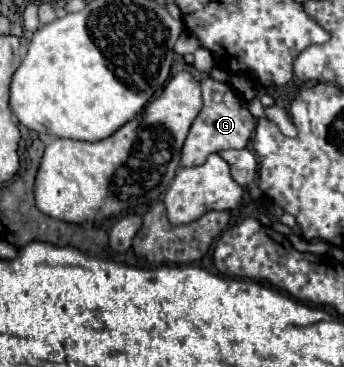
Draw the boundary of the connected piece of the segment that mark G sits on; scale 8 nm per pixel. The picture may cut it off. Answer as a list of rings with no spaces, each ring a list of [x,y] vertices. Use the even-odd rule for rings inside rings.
[[[212,78],[202,80],[202,98],[204,98],[204,106],[196,116],[196,120],[192,122],[192,128],[182,148],[182,160],[180,160],[182,166],[202,164],[208,154],[220,152],[224,148],[246,148],[256,128],[256,118],[250,114],[248,104],[226,82],[218,82]]]

